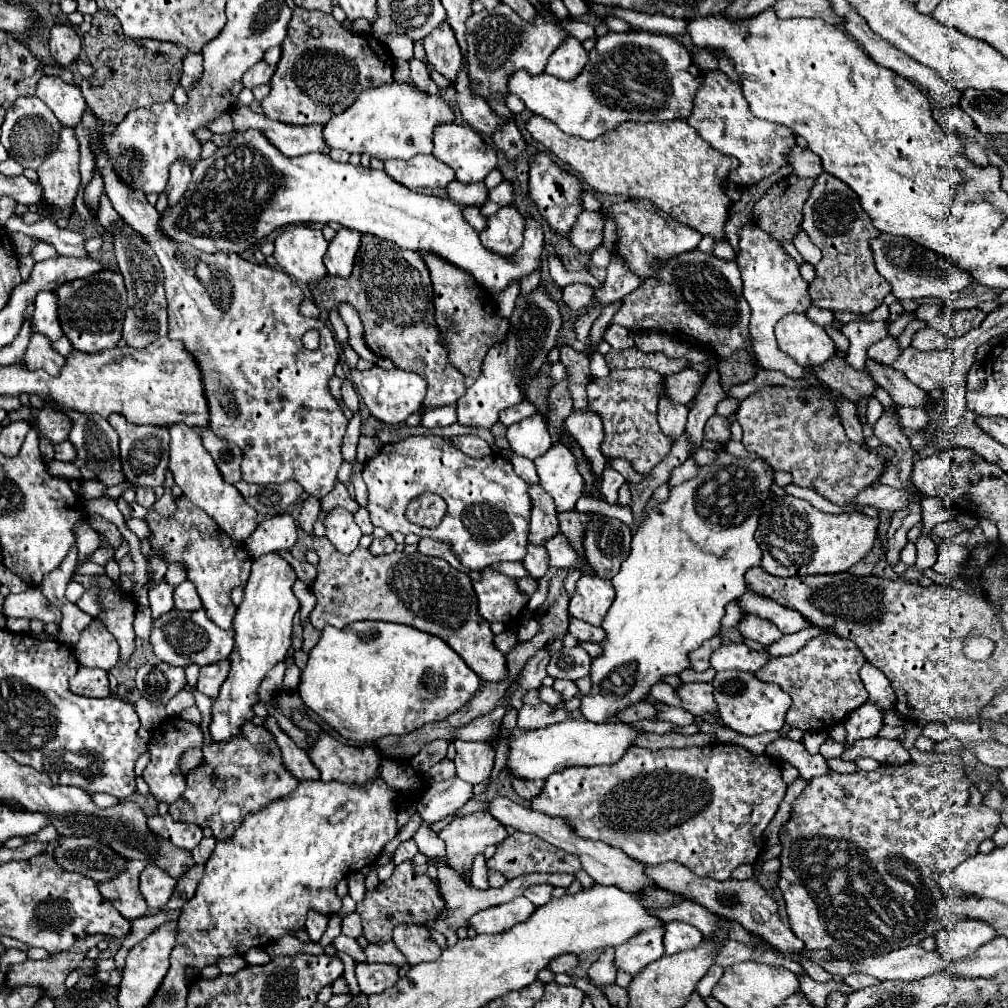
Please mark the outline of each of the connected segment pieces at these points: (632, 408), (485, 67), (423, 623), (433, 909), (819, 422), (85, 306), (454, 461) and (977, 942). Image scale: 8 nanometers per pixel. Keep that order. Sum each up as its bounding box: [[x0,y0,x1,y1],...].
[[588,368,672,474],[466,4,568,98],[310,538,508,682],[358,862,444,944],[736,386,886,506],[54,270,126,354],[362,436,530,570],[934,920,996,962]]

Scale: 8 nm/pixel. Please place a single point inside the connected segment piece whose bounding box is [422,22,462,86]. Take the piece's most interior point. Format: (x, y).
(442, 51)

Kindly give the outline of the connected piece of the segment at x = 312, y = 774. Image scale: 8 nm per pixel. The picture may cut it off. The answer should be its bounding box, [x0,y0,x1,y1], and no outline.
[266,720,318,780]

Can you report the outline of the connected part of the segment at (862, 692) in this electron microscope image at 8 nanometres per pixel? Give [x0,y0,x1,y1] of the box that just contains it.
[756,632,868,732]

